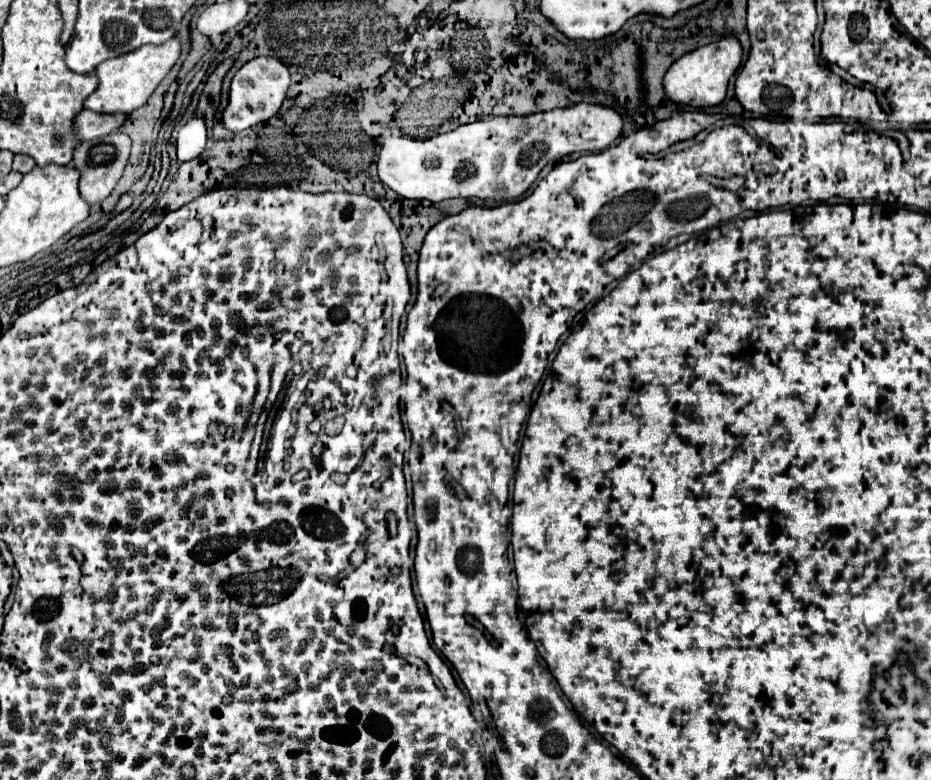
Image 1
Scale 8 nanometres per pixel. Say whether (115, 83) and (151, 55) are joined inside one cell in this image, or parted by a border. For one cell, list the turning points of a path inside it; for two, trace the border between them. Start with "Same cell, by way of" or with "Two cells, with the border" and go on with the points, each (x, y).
Same cell, by way of (142, 64)

